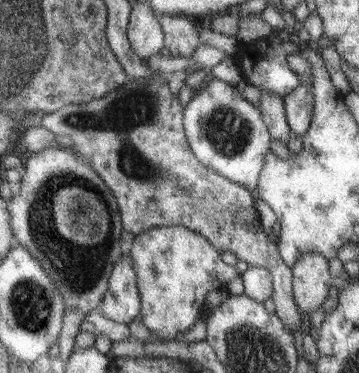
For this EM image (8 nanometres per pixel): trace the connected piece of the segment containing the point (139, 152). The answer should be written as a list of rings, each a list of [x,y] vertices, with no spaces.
[[[151,79],[147,83],[129,81],[103,98],[88,103],[68,104],[49,114],[42,113],[40,123],[41,127],[53,134],[67,136],[71,141],[71,150],[79,153],[100,173],[118,204],[121,204],[121,219],[125,222],[127,232],[138,235],[156,227],[184,227],[204,236],[219,252],[229,250],[251,267],[269,269],[275,288],[272,298],[277,315],[284,319],[293,333],[296,328],[305,327],[306,318],[297,312],[298,306],[292,291],[292,268],[284,263],[277,246],[263,232],[251,191],[201,164],[187,141],[183,125],[184,110],[177,96],[171,93],[168,80],[161,79]]]

